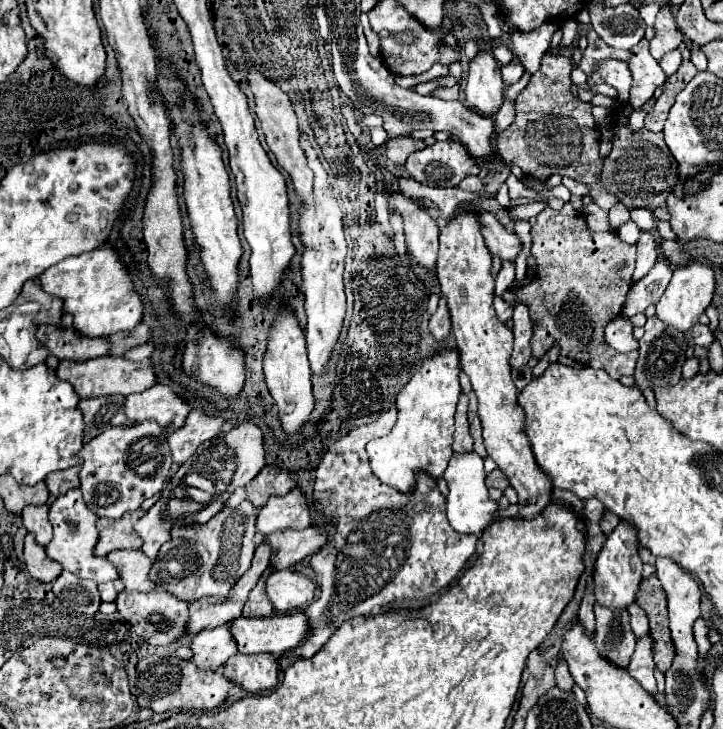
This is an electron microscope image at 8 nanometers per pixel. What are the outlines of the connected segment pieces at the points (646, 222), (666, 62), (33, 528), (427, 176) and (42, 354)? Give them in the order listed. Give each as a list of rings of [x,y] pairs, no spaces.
[[[632,209],[632,211],[630,211],[630,217],[632,217],[632,221],[638,225],[640,231],[650,231],[650,229],[654,229],[652,211],[646,211],[646,209]]]
[[[674,50],[664,55],[664,57],[662,57],[662,59],[659,61],[659,64],[664,73],[666,73],[666,76],[669,77],[678,70],[681,62],[681,52],[679,50]]]
[[[28,505],[28,507],[24,507],[22,521],[24,521],[24,527],[30,533],[36,535],[36,541],[40,545],[48,545],[50,543],[50,539],[52,539],[52,525],[48,521],[48,505],[42,505],[42,507]]]
[[[454,139],[436,141],[412,153],[404,167],[412,179],[430,187],[456,187],[464,177],[480,173],[480,167],[470,159],[466,147]]]
[[[36,343],[36,345],[32,347],[32,351],[30,351],[28,361],[26,361],[26,365],[24,365],[24,367],[34,367],[34,365],[38,365],[38,363],[44,363],[44,361],[46,361],[46,357],[48,357],[46,347],[44,347],[42,343]]]

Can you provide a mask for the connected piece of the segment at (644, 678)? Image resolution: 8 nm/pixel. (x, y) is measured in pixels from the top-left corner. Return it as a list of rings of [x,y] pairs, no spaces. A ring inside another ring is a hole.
[[[640,637],[636,643],[636,651],[630,659],[628,673],[650,693],[656,693],[656,679],[654,679],[654,659],[652,659],[652,637]]]

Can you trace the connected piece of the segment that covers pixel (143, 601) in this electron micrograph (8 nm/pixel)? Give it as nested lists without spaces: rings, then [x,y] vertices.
[[[154,589],[150,593],[140,591],[122,591],[116,599],[118,613],[134,627],[134,631],[146,639],[150,645],[170,645],[182,637],[186,631],[186,617],[188,617],[188,601],[166,593],[164,589]]]

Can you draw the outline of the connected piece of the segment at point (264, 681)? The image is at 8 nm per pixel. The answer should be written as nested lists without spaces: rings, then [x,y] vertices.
[[[236,653],[224,663],[224,675],[248,693],[264,693],[278,683],[278,657]]]

